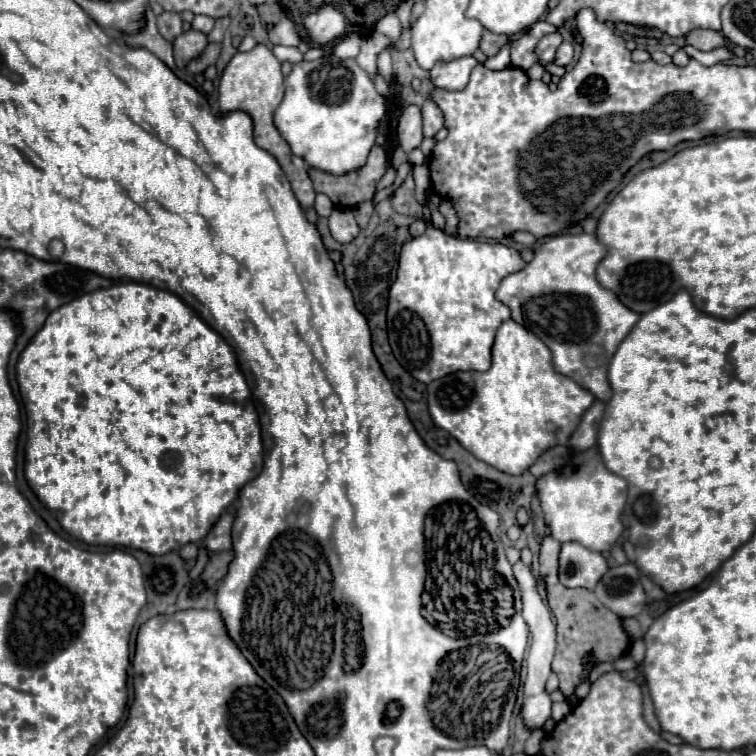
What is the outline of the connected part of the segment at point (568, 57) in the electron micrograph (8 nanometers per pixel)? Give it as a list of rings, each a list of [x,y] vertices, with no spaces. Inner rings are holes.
[[[563,42],[559,48],[557,48],[557,54],[555,54],[555,64],[559,64],[559,66],[567,66],[567,64],[571,64],[571,60],[573,60],[573,44],[571,42]]]

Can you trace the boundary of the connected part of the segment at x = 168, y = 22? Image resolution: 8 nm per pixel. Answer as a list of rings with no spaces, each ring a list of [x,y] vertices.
[[[163,12],[157,16],[157,28],[167,40],[175,40],[183,32],[183,20],[177,12]]]

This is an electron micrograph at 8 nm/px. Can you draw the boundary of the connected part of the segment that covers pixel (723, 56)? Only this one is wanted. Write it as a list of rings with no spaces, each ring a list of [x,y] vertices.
[[[686,45],[683,48],[691,58],[695,58],[697,62],[701,62],[703,66],[713,66],[713,64],[719,64],[719,62],[727,62],[733,58],[731,50],[727,48],[717,48],[717,50],[711,50],[711,52],[703,52],[703,50],[697,50],[691,45]]]

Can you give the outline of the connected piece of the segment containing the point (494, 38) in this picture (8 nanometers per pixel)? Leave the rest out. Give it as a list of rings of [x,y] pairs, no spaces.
[[[485,30],[479,48],[481,48],[481,52],[483,52],[487,58],[491,58],[491,56],[495,56],[505,44],[507,44],[507,36],[505,36],[505,34],[493,34],[493,32]]]

